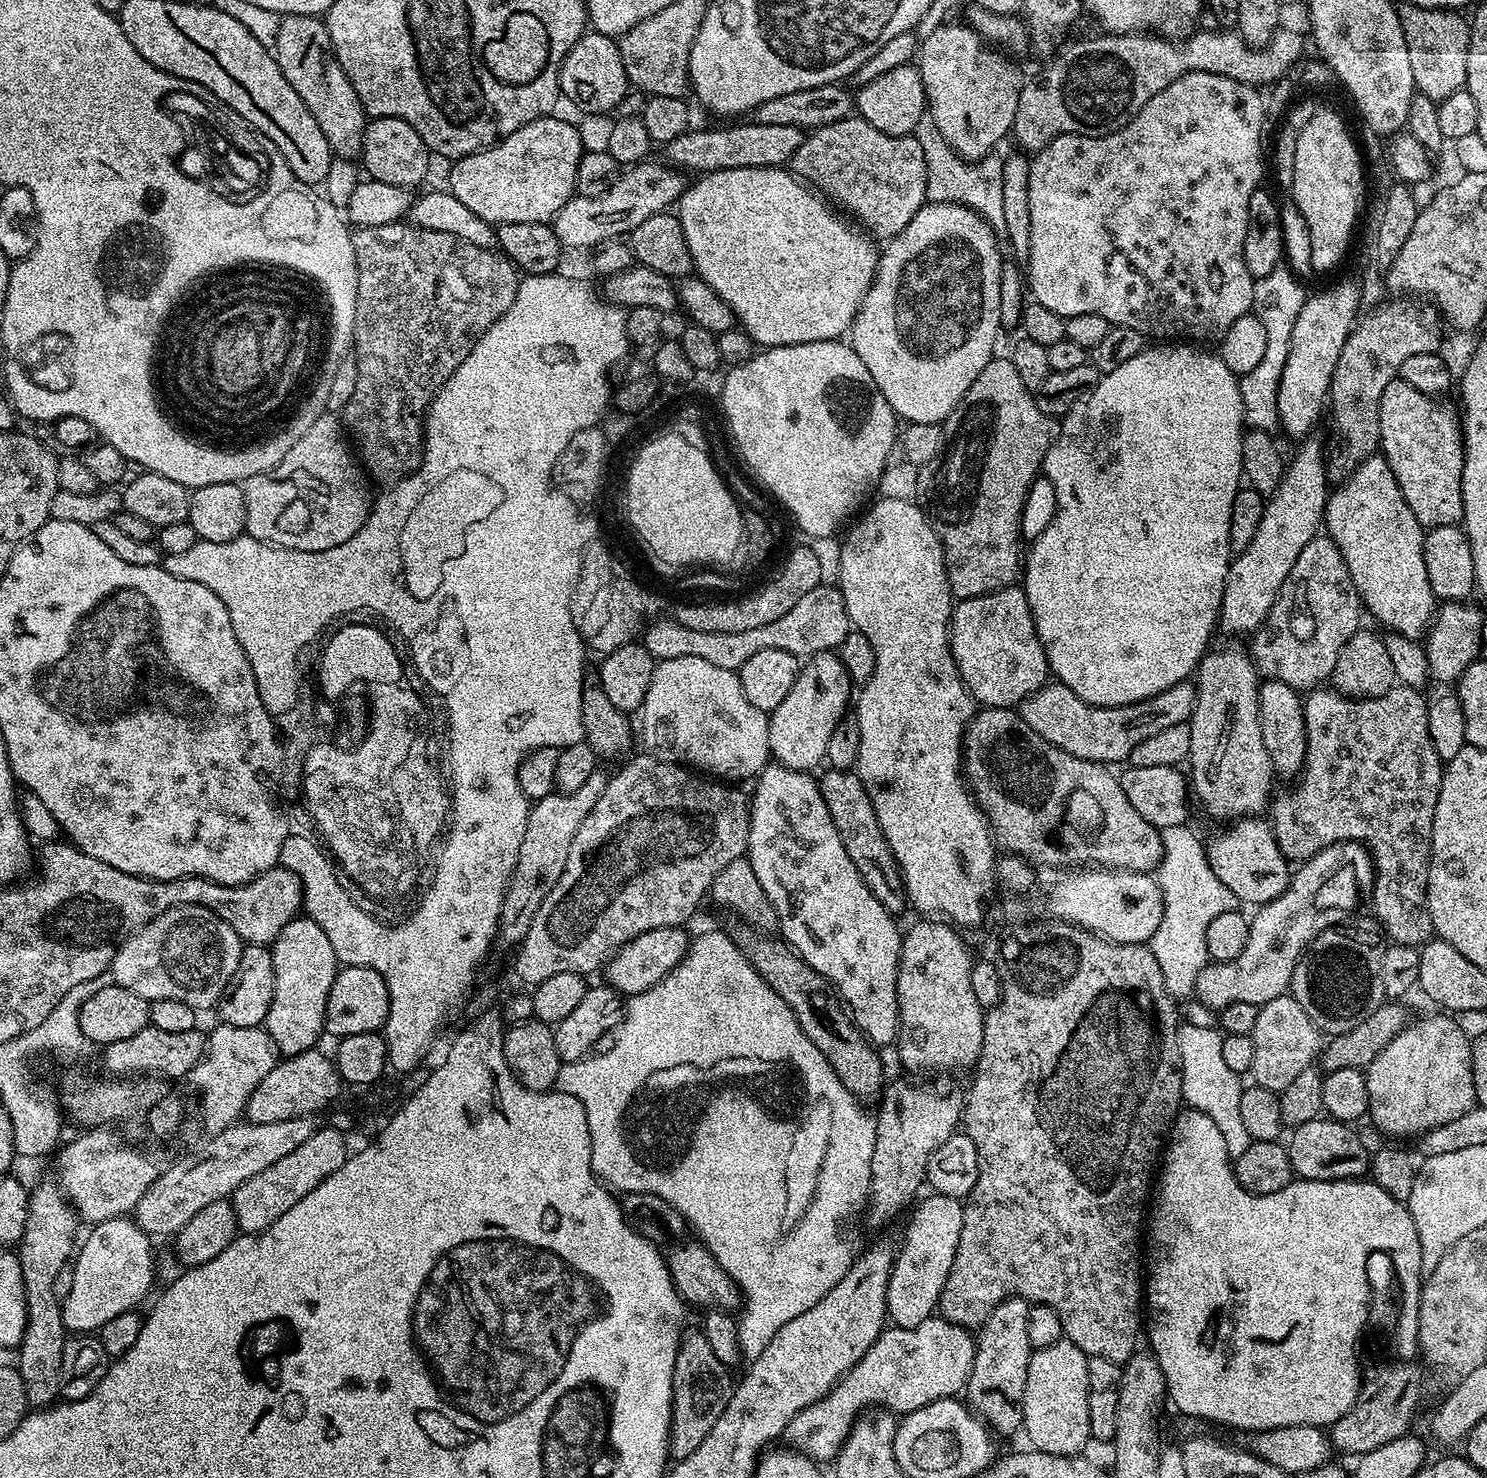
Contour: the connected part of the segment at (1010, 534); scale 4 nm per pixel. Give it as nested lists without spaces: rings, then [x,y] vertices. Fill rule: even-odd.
[[[994,358],[986,366],[982,366],[982,374],[974,378],[970,390],[954,406],[954,410],[943,420],[944,445],[942,450],[930,462],[919,465],[918,490],[916,495],[918,503],[928,519],[936,523],[936,533],[940,535],[940,541],[944,547],[944,561],[946,562],[946,574],[952,587],[952,595],[957,601],[969,600],[975,596],[985,596],[991,592],[997,592],[999,588],[1011,588],[1017,583],[1022,572],[1022,548],[1020,552],[1020,527],[1024,524],[1024,503],[1028,500],[1028,495],[1032,492],[1032,483],[1036,480],[1036,475],[1041,475],[1044,459],[1050,450],[1050,446],[1056,441],[1058,424],[1053,417],[1042,414],[1036,405],[1036,397],[1033,389],[1022,386],[1022,377],[1018,375],[1018,370],[1014,370],[1014,362],[1011,358]]]

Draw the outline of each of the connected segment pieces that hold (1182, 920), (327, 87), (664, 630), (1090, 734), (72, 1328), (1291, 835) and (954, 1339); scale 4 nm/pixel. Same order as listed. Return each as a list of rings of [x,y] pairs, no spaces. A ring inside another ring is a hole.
[[[1179,824],[1165,828],[1160,833],[1164,856],[1160,860],[1158,879],[1164,899],[1164,913],[1162,922],[1158,922],[1158,930],[1154,930],[1150,941],[1154,958],[1158,958],[1158,966],[1162,966],[1162,978],[1166,978],[1166,990],[1170,990],[1170,994],[1177,998],[1188,998],[1195,993],[1198,974],[1202,974],[1204,967],[1210,963],[1206,950],[1206,926],[1210,926],[1218,914],[1233,911],[1238,904],[1234,894],[1230,894],[1230,890],[1218,882],[1214,870],[1208,864],[1205,841],[1200,841],[1190,829],[1188,824]]]
[[[286,16],[281,22],[274,55],[286,82],[294,86],[294,94],[302,98],[306,110],[314,114],[314,122],[318,122],[318,130],[326,134],[326,142],[332,147],[333,153],[340,158],[356,158],[361,155],[364,147],[364,125],[366,113],[354,86],[350,86],[350,78],[342,70],[338,58],[332,53],[330,34],[326,30],[323,19],[318,16]]]
[[[823,582],[810,590],[810,594],[798,598],[798,603],[786,610],[782,618],[770,622],[770,626],[758,626],[755,630],[738,630],[738,634],[714,634],[706,630],[690,630],[690,626],[682,626],[674,618],[651,624],[647,625],[643,633],[642,643],[653,660],[659,662],[670,658],[703,658],[705,662],[722,666],[722,670],[731,672],[741,668],[746,658],[758,654],[758,650],[786,650],[797,658],[831,652],[839,649],[840,643],[853,631],[839,587]]]
[[[1191,679],[1178,682],[1142,702],[1121,708],[1094,706],[1078,698],[1070,686],[1049,682],[1031,692],[1019,704],[1018,711],[1022,722],[1026,722],[1026,726],[1038,734],[1038,738],[1046,738],[1050,746],[1058,746],[1058,750],[1066,750],[1066,754],[1074,754],[1074,758],[1116,766],[1119,760],[1127,761],[1138,742],[1167,730],[1169,726],[1189,723],[1195,702],[1196,690]]]
[[[128,1216],[110,1218],[101,1224],[91,1225],[88,1237],[83,1237],[78,1251],[74,1256],[74,1263],[71,1265],[74,1274],[74,1286],[70,1286],[70,1294],[62,1302],[64,1309],[64,1326],[72,1334],[96,1334],[110,1318],[117,1314],[139,1309],[144,1295],[152,1288],[152,1275],[156,1272],[156,1264],[152,1261],[153,1237],[144,1232],[136,1225],[135,1219]]]
[[[1320,686],[1309,691],[1303,697],[1304,702],[1304,729],[1306,730],[1306,758],[1304,766],[1300,769],[1300,775],[1295,781],[1296,789],[1292,793],[1284,792],[1278,795],[1270,804],[1270,823],[1272,833],[1282,850],[1282,854],[1289,862],[1303,862],[1318,854],[1326,846],[1356,840],[1368,849],[1372,855],[1374,875],[1372,878],[1372,890],[1370,901],[1376,911],[1375,919],[1380,919],[1379,927],[1383,935],[1393,944],[1410,944],[1420,946],[1433,935],[1432,919],[1428,909],[1428,863],[1432,857],[1432,827],[1434,826],[1434,810],[1438,806],[1438,794],[1440,783],[1444,777],[1442,761],[1434,750],[1434,742],[1430,742],[1430,725],[1426,723],[1428,713],[1428,700],[1420,697],[1421,693],[1414,688],[1393,686],[1389,692],[1381,696],[1370,696],[1362,700],[1353,700],[1351,696],[1344,696],[1328,686]]]
[[[933,1314],[929,1320],[922,1322],[916,1328],[885,1327],[874,1346],[866,1350],[864,1357],[837,1382],[836,1387],[822,1397],[818,1402],[806,1406],[806,1410],[794,1417],[786,1426],[783,1439],[793,1449],[799,1450],[811,1460],[817,1462],[835,1461],[844,1439],[852,1429],[852,1423],[861,1412],[873,1407],[883,1406],[893,1414],[907,1414],[926,1406],[935,1400],[946,1400],[965,1391],[968,1375],[974,1362],[976,1342],[973,1333],[958,1324],[952,1324],[939,1314]]]

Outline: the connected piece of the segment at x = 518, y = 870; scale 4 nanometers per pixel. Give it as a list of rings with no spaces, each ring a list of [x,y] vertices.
[[[598,770],[586,778],[583,786],[573,792],[553,791],[551,796],[535,801],[529,807],[526,832],[522,837],[522,846],[518,850],[518,862],[512,871],[508,889],[504,892],[504,901],[500,911],[498,925],[499,943],[519,946],[524,943],[530,930],[530,922],[534,922],[534,914],[542,906],[546,894],[554,890],[558,878],[562,878],[562,870],[566,870],[566,858],[570,855],[570,842],[574,842],[574,834],[578,834],[578,826],[586,822],[586,814],[594,810],[594,802],[602,798],[610,776],[604,770]]]

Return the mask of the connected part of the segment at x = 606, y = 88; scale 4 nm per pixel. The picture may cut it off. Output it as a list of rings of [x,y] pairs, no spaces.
[[[595,30],[585,31],[577,44],[566,54],[560,67],[560,91],[563,99],[577,104],[584,112],[612,112],[630,92],[626,70],[622,66],[620,45],[613,37]]]

